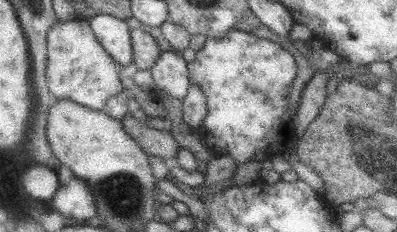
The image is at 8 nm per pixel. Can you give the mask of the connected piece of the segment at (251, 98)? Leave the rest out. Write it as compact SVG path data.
M228 30L223 38L207 38L204 48L197 51L196 59L188 66L190 86L194 83L206 94L209 115L206 115L204 129L208 131L202 142L212 147L210 150L215 155L232 156L236 165L241 165L258 157L269 158L294 149L297 135L289 111L288 92L297 77L298 67L291 51L244 30Z

